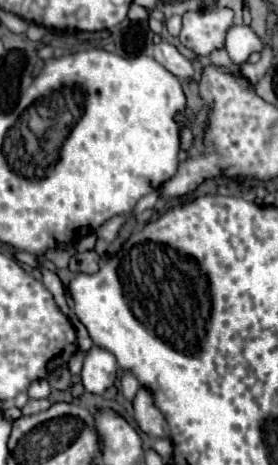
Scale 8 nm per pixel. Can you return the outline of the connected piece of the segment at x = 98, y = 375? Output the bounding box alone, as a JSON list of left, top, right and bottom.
[81,346,117,394]

